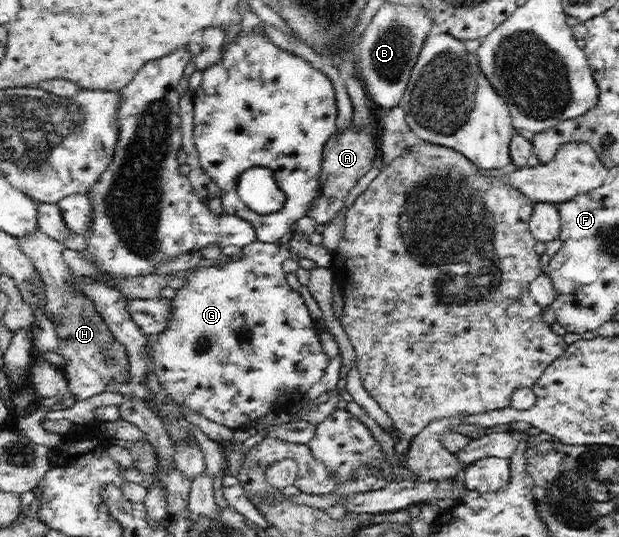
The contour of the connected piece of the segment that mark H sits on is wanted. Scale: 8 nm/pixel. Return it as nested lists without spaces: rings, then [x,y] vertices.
[[[41,231],[19,242],[22,251],[33,259],[43,282],[45,310],[58,338],[54,352],[66,361],[61,369],[72,394],[78,400],[86,400],[106,392],[112,383],[130,383],[130,356],[126,346],[114,335],[94,300],[77,287],[76,276],[64,256],[64,243],[50,239]]]

